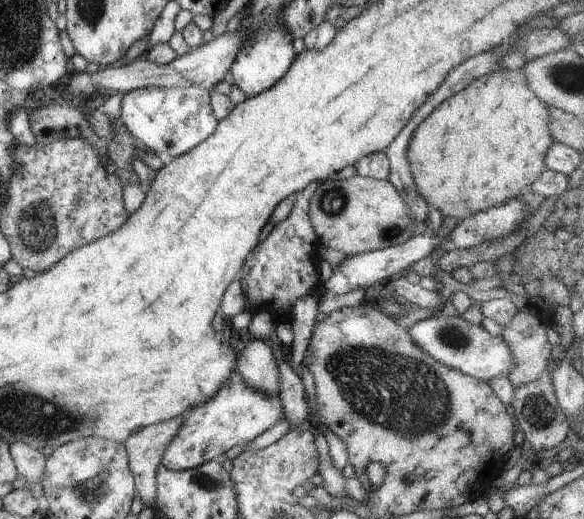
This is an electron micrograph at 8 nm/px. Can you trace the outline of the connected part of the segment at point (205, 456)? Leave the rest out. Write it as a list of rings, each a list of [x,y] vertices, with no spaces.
[[[238,371],[230,376],[230,381],[213,398],[187,410],[183,418],[178,433],[165,449],[161,461],[161,465],[172,471],[196,469],[199,465],[226,454],[234,446],[246,445],[265,430],[286,420],[279,395],[269,396],[254,389],[240,378]]]

